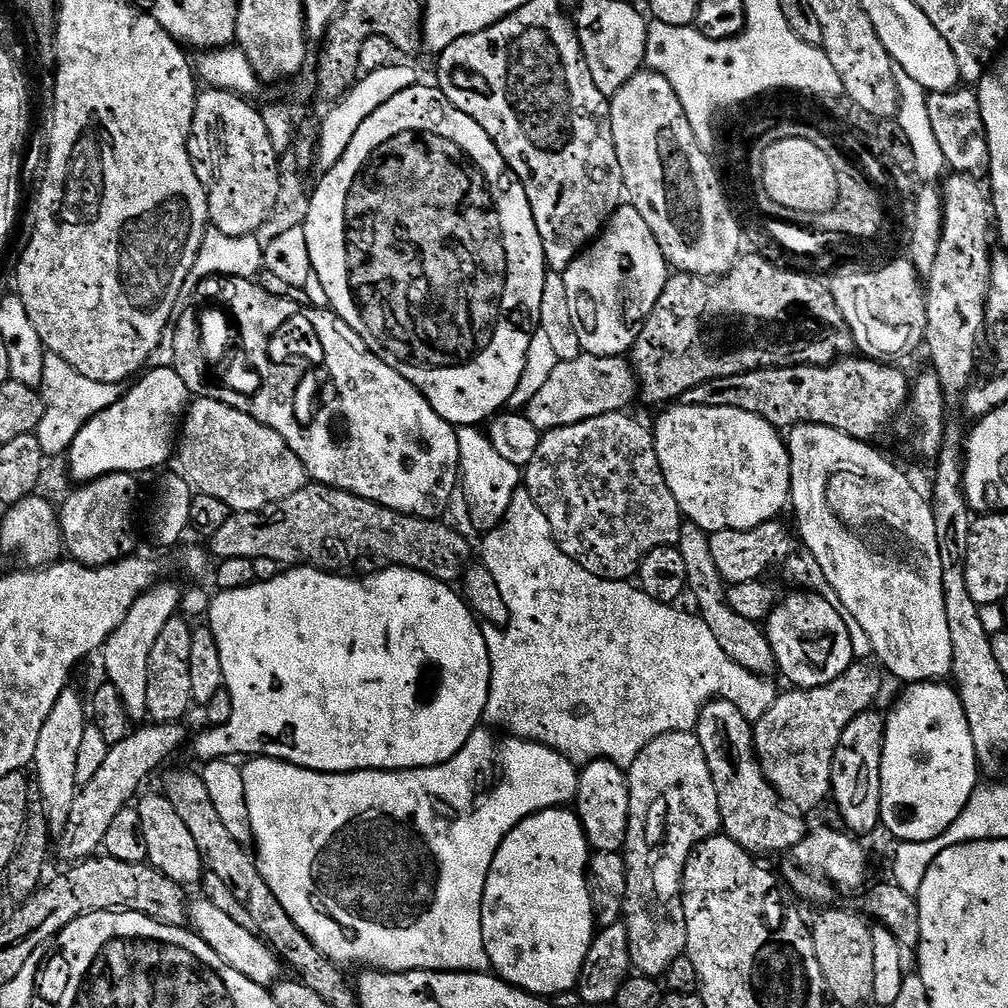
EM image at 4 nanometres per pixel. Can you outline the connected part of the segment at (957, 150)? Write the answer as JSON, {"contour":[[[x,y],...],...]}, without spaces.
{"contour":[[[960,86],[960,89],[947,92],[934,92],[929,95],[928,109],[930,110],[930,126],[934,126],[934,138],[938,138],[938,147],[944,155],[945,165],[957,176],[975,176],[984,178],[989,175],[988,163],[990,162],[990,150],[986,142],[986,130],[982,122],[982,110],[975,91],[968,86]]]}

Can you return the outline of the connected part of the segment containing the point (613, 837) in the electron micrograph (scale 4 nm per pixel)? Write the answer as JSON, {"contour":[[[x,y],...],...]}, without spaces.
{"contour":[[[592,760],[579,769],[578,794],[574,801],[576,817],[582,822],[582,830],[588,839],[588,847],[592,852],[623,853],[626,842],[626,830],[630,818],[630,792],[625,769],[619,768],[609,760]]]}

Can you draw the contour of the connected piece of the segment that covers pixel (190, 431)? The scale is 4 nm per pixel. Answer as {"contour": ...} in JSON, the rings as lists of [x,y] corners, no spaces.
{"contour":[[[197,397],[189,403],[178,434],[176,462],[180,464],[179,471],[199,495],[202,493],[232,508],[228,510],[233,513],[262,510],[262,506],[269,505],[270,502],[288,498],[303,488],[302,479],[300,480],[302,465],[291,448],[278,450],[278,434],[271,428],[271,425],[254,419],[248,412],[238,411],[216,399]]]}

